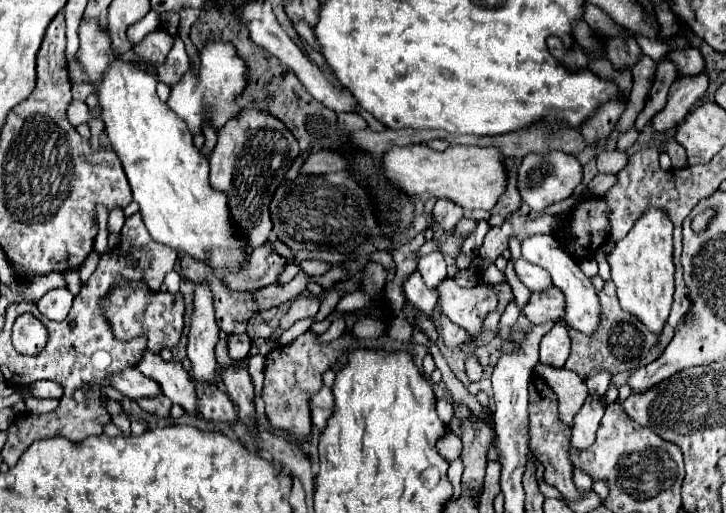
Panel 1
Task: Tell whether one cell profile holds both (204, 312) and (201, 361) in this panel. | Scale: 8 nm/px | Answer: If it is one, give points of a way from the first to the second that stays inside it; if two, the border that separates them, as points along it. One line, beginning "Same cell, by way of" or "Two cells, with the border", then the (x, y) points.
Same cell, by way of (210, 334)

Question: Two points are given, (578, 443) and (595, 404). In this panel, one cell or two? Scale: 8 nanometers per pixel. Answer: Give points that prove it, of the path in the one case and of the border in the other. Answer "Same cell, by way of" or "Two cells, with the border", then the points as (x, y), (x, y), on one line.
Same cell, by way of (579, 433), (595, 415)

